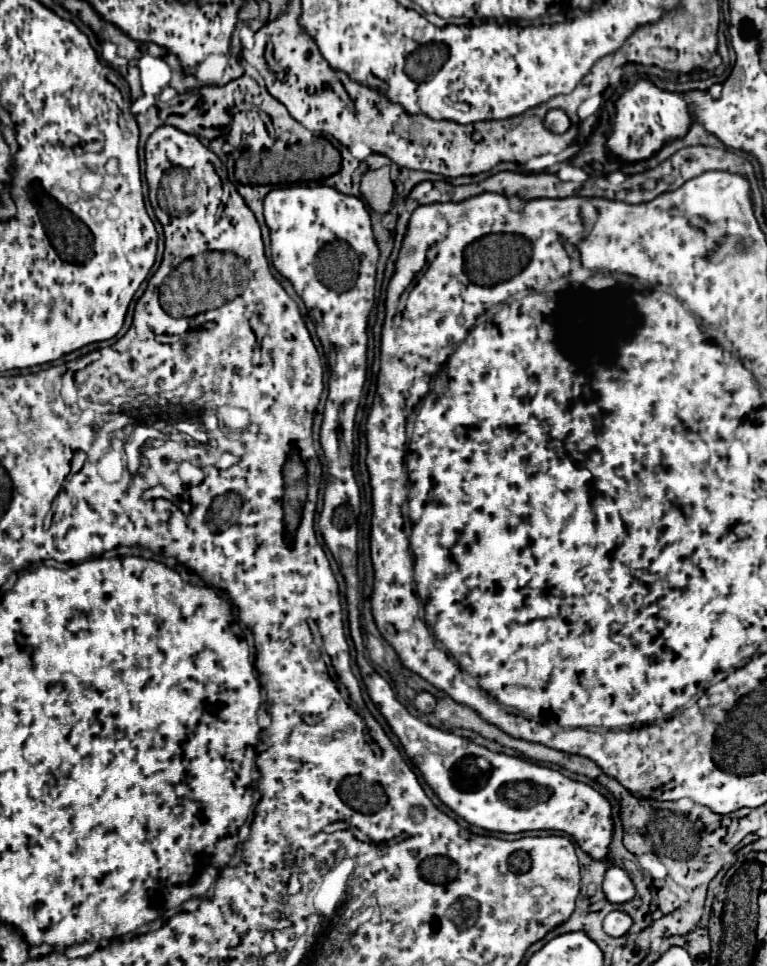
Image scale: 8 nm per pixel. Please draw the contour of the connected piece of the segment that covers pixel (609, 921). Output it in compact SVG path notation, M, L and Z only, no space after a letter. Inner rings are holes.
M610 912L604 918L604 932L608 936L624 936L630 926L632 926L632 920L624 912Z

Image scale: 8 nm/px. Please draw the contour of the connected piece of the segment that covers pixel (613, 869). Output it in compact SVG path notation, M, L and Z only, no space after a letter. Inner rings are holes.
M610 866L608 868L608 872L606 872L606 876L604 876L602 882L602 889L604 894L606 894L606 899L616 904L630 902L636 896L634 882L618 866Z

